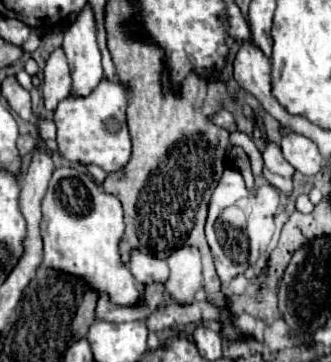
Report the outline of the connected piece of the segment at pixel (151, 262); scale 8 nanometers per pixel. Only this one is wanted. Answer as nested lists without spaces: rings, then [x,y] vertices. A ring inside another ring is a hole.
[[[132,249],[128,267],[138,283],[152,283],[152,281],[164,283],[168,275],[164,259],[156,259],[154,255],[142,253],[140,249]]]

